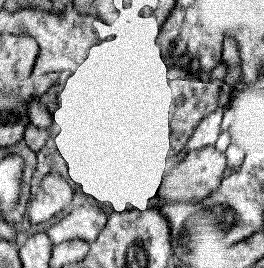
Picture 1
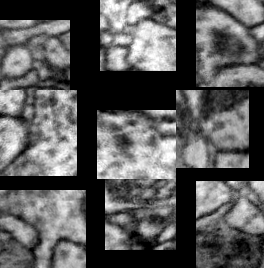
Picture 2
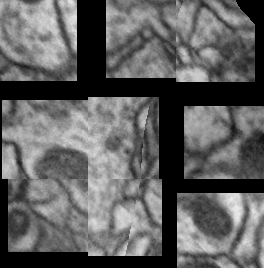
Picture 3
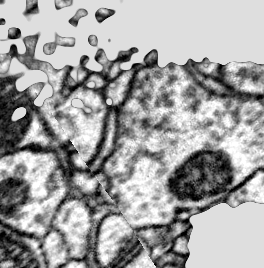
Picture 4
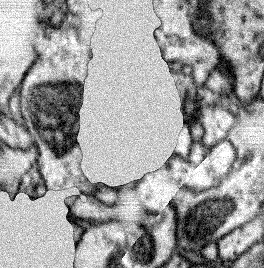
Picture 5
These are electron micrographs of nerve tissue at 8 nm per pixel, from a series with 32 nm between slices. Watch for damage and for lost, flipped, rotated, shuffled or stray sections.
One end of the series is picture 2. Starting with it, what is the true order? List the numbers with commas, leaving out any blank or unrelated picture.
2, 3, 5, 1, 4

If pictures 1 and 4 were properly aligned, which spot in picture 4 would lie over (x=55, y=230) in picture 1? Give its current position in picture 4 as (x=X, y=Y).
(x=81, y=252)

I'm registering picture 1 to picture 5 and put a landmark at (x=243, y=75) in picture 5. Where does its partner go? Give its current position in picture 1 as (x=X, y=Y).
(x=248, y=56)

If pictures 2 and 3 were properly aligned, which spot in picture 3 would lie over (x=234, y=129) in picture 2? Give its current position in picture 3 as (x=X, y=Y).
(x=182, y=231)

